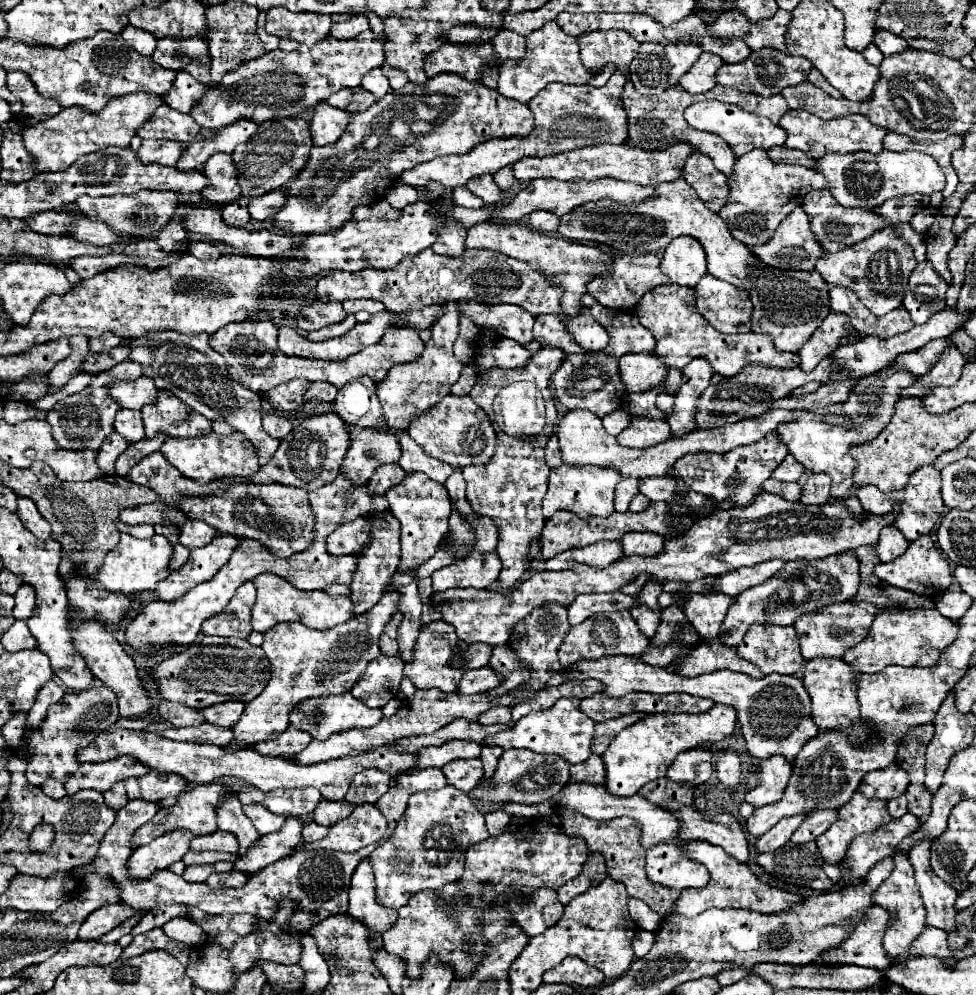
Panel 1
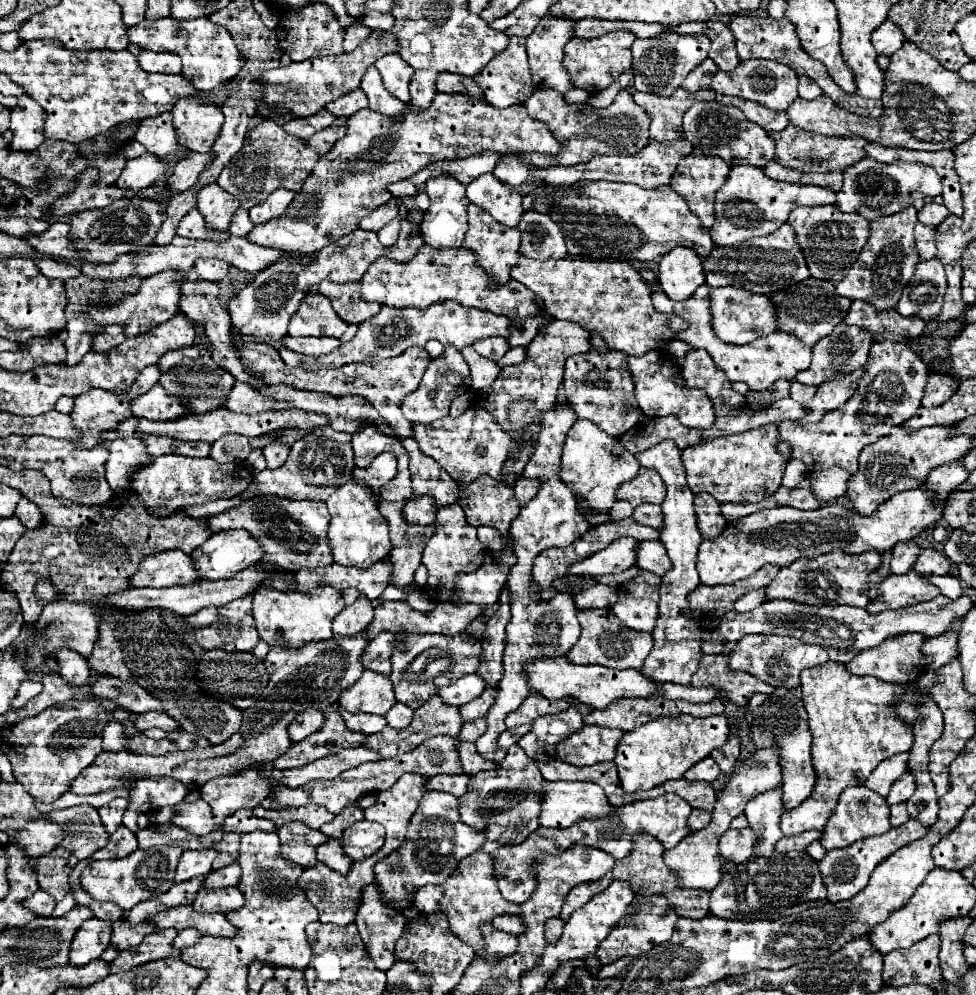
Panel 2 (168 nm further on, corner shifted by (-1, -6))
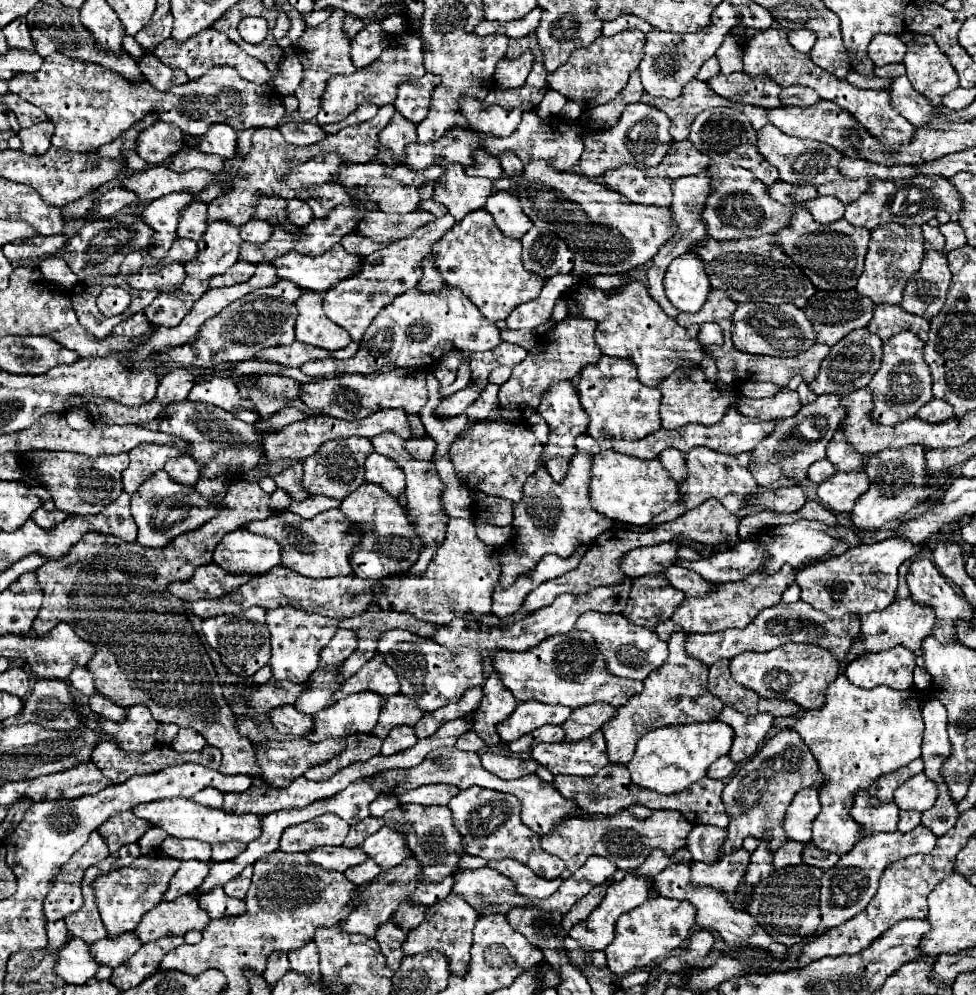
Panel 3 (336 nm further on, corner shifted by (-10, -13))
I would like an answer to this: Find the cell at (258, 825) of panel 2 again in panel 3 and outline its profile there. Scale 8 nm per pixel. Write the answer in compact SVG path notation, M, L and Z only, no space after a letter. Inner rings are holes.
M174 796L170 800L154 800L154 802L146 802L146 804L138 804L136 806L136 816L150 820L152 826L158 826L162 830L168 832L168 836L174 838L196 838L208 844L216 844L216 842L228 842L228 840L240 840L240 842L252 842L262 834L262 824L258 820L258 816L250 816L250 814L242 814L242 816L234 816L228 814L224 810L216 810L216 808L208 808L202 804L196 804L188 798L180 798Z

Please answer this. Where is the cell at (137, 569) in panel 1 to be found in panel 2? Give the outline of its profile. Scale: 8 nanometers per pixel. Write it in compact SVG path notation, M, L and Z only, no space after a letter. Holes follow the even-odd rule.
M161 551L141 557L141 565L133 577L129 577L131 587L173 587L189 585L197 581L191 557L183 551Z

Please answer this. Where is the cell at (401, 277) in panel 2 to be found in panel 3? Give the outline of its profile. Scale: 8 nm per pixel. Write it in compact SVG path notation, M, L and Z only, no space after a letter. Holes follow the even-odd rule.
M428 256L428 258L422 262L422 280L420 280L418 288L420 288L420 290L440 290L440 288L446 288L446 284L440 280L438 270L434 268L432 256Z

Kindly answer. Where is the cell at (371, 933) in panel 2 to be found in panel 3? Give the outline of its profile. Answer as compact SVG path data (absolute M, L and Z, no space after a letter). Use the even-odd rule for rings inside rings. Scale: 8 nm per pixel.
M386 922L378 928L376 932L376 940L380 944L380 952L386 956L386 964L390 970L398 970L400 962L402 962L402 942L406 938L406 932L400 930L396 924Z

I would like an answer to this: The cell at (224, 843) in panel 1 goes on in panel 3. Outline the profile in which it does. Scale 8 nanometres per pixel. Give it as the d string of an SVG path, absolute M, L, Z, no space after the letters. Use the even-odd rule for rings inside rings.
M198 860L182 862L178 872L170 878L168 890L164 892L162 900L170 902L170 900L176 900L178 896L184 896L184 894L192 892L194 888L198 888L206 878L208 868L210 868L210 862L198 862Z

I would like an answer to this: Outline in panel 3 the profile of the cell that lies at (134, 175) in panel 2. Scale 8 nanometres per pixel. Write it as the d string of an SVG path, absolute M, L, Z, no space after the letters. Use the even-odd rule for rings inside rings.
M108 188L106 192L102 192L102 196L98 198L98 206L96 206L96 218L110 218L116 212L120 212L122 208L130 206L132 202L136 202L138 196L126 188Z

